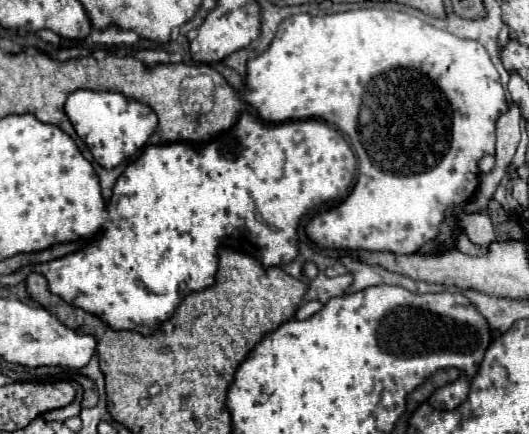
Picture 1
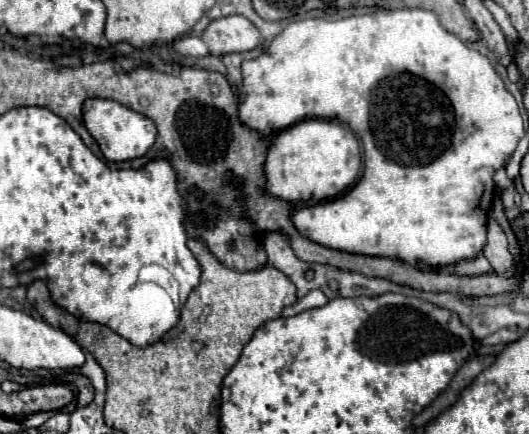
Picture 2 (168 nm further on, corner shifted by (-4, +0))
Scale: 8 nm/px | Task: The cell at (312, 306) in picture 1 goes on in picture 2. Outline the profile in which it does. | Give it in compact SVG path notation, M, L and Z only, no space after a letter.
M309 291L303 299L299 299L295 305L291 305L291 307L287 307L285 311L283 311L283 315L285 317L293 317L293 315L299 315L299 313L303 313L303 311L307 311L307 309L317 309L317 307L323 307L327 303L327 297L321 293L321 291Z

